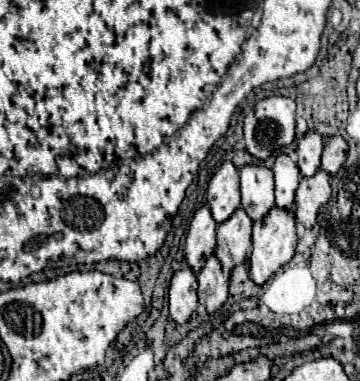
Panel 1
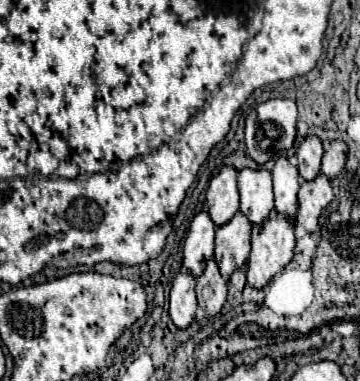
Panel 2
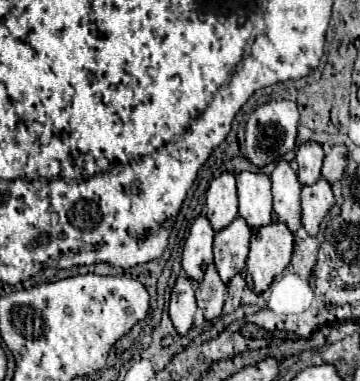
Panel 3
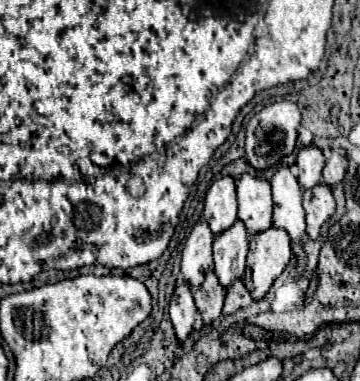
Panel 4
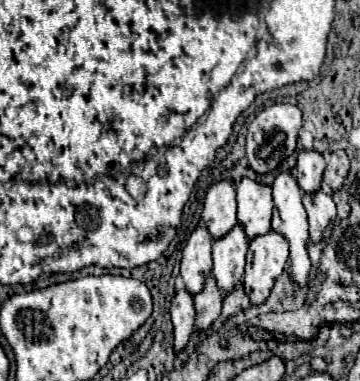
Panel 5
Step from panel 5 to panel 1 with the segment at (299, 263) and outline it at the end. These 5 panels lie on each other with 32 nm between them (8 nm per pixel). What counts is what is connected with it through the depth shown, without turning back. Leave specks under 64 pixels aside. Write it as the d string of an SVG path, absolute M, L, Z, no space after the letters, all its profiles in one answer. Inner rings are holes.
M278 154L274 160L274 180L276 180L276 206L292 208L294 192L300 182L300 168L288 154Z

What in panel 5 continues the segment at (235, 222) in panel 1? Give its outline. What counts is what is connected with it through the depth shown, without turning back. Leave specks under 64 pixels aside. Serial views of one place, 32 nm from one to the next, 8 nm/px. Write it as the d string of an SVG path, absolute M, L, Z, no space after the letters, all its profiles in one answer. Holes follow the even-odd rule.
M236 224L228 234L214 240L212 274L222 290L228 294L236 284L244 280L244 258L248 252L248 238L240 224Z

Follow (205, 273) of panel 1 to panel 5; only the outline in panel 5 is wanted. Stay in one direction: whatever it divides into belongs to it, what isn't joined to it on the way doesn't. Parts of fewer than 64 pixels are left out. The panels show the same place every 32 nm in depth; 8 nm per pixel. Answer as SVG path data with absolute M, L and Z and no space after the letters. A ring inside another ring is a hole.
M208 276L206 278L206 284L202 288L202 292L198 292L194 296L194 306L196 306L196 324L198 328L208 328L218 316L220 316L220 310L222 310L222 292L214 280L214 276Z

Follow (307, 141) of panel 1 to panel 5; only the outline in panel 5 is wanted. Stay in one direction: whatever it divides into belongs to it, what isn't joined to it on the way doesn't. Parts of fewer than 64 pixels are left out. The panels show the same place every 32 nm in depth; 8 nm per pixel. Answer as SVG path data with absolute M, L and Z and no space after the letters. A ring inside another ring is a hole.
M302 150L298 154L298 176L296 182L304 192L314 192L322 186L322 172L326 168L326 160L318 150Z

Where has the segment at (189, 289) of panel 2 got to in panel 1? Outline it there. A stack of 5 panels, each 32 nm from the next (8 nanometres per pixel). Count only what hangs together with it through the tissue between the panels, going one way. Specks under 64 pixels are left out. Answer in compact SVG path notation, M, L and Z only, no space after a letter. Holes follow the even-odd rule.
M190 266L174 272L170 282L170 316L174 322L186 322L198 306L198 280Z

